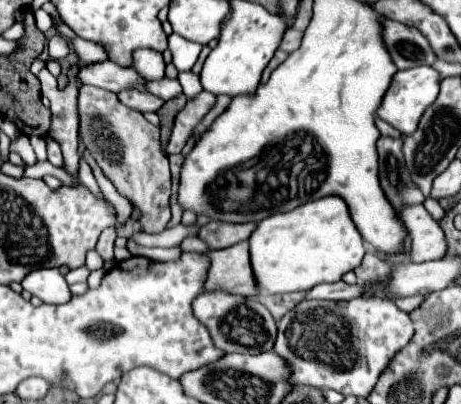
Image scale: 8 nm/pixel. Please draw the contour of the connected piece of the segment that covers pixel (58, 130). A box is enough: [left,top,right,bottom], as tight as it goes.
[38,68,78,172]

